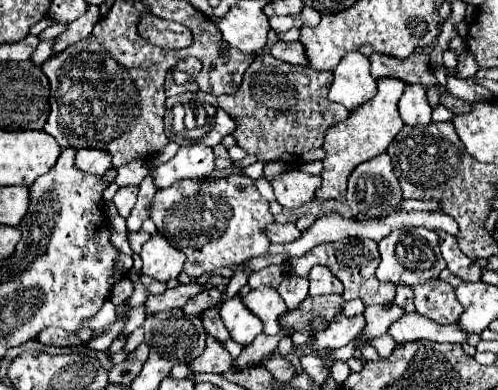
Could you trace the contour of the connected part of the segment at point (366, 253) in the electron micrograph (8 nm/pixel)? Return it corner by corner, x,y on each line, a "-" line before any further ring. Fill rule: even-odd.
345,238
339,242
329,242
329,244
319,244
315,246
315,250
309,250
307,254
303,254
301,258
291,258
289,260
293,272
297,276
307,278
309,270
315,264
323,264
327,266
345,286
343,298
345,300
355,300
361,298
367,306
369,304
389,304
395,298
395,286
391,286
391,282
379,282
375,278
375,268
379,264
379,250
377,250
377,242
373,240
355,240
355,238

